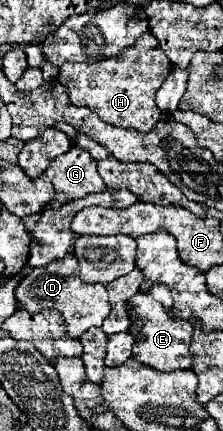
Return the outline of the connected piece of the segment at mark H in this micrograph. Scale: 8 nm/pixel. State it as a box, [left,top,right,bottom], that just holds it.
[57,31,171,133]

